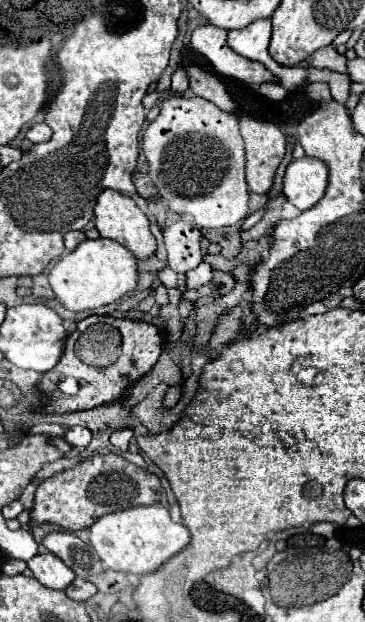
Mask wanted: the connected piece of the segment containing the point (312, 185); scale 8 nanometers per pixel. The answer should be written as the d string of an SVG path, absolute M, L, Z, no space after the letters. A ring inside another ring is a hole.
M303 157L287 165L283 177L283 195L297 209L305 211L313 207L325 195L325 187L327 187L325 163L311 157Z

